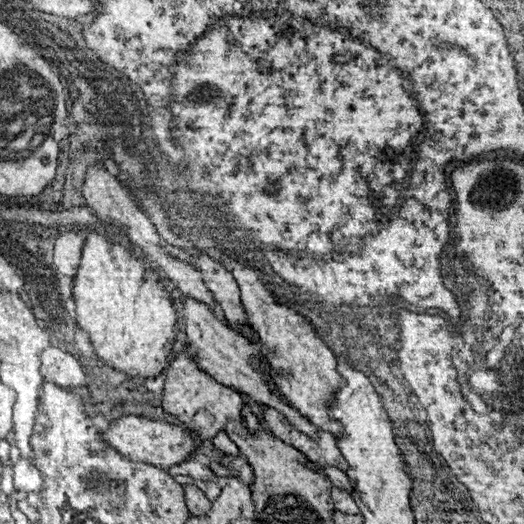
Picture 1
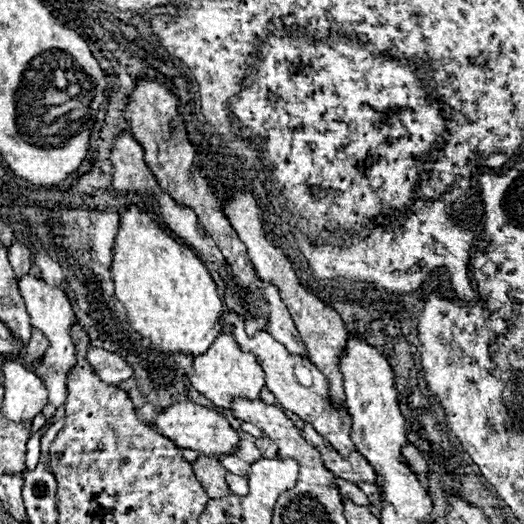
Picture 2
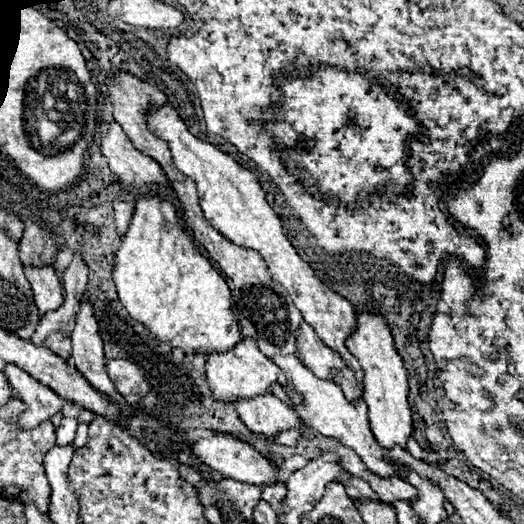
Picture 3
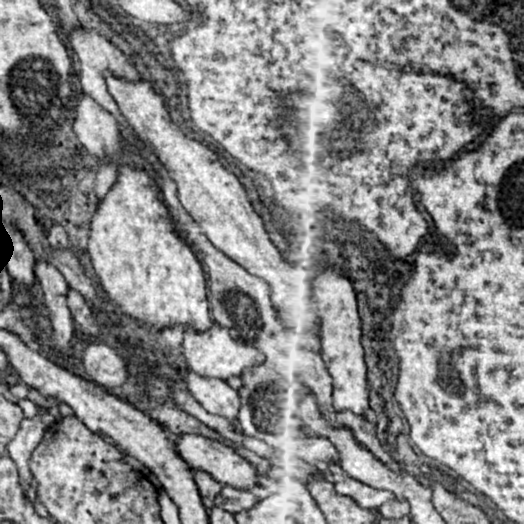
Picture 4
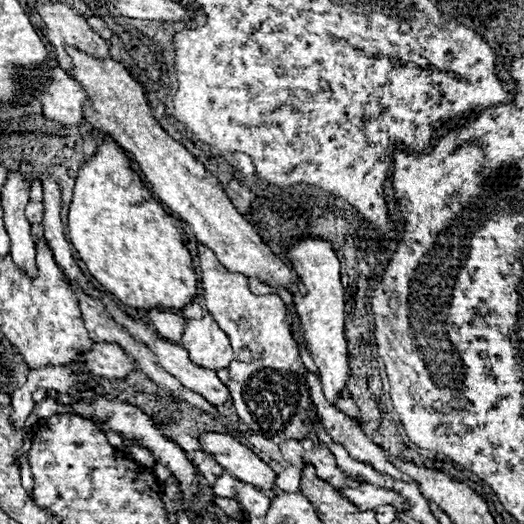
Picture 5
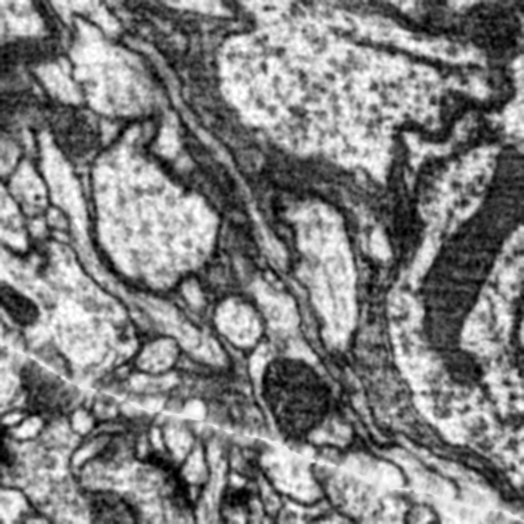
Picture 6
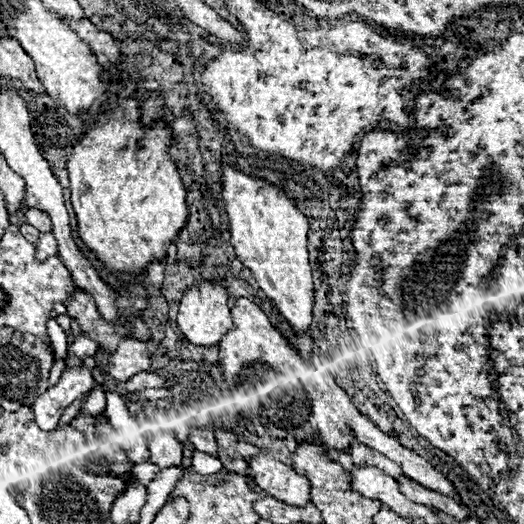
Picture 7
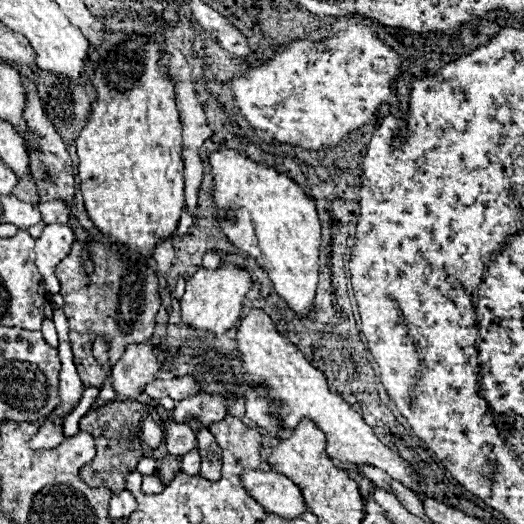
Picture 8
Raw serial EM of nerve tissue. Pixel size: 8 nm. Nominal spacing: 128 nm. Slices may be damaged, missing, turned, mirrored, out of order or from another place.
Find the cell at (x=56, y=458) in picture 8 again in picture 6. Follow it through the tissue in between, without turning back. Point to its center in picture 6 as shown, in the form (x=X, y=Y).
(x=40, y=467)

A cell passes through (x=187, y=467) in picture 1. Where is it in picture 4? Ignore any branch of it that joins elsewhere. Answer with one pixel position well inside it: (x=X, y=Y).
(x=233, y=499)

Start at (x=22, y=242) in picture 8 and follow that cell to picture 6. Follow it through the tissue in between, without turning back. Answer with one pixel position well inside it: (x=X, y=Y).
(x=57, y=304)

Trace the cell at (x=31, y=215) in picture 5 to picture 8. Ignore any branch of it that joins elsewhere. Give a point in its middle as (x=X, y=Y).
(x=54, y=212)

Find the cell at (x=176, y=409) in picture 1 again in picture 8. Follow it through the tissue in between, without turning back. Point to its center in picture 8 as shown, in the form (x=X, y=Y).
(x=214, y=299)

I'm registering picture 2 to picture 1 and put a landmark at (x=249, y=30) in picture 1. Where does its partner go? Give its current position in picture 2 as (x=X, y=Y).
(x=294, y=27)

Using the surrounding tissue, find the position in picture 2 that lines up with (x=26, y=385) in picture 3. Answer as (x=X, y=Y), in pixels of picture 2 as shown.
(x=14, y=375)

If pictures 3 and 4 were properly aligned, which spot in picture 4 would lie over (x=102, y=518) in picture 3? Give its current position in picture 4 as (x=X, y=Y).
(x=63, y=505)

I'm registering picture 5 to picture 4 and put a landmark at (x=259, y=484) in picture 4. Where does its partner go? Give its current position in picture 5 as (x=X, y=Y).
(x=260, y=476)

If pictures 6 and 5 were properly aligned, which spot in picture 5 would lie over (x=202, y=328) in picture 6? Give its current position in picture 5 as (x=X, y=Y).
(x=172, y=343)

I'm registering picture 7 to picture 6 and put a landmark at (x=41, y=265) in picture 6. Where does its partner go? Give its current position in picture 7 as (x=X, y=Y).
(x=19, y=264)

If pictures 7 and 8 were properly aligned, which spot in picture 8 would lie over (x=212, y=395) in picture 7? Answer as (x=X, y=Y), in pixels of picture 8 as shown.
(x=209, y=397)

